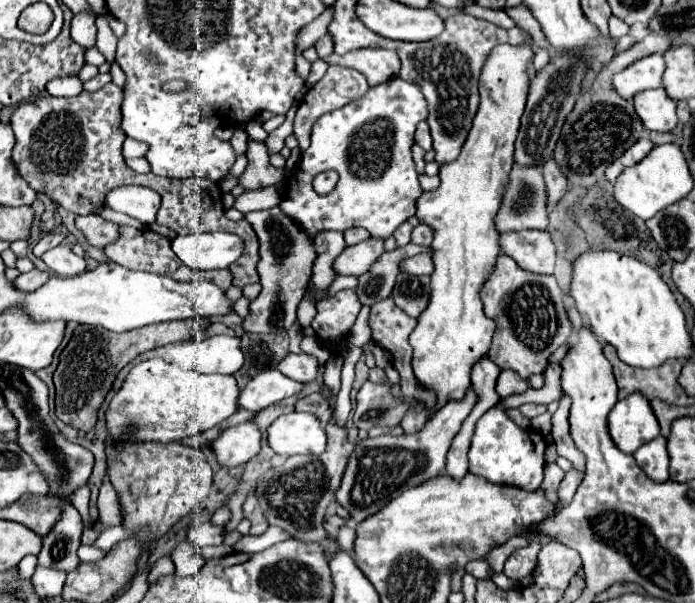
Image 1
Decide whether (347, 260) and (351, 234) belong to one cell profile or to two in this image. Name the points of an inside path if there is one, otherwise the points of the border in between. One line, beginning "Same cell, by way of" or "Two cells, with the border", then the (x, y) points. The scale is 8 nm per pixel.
Two cells, with the border (347, 246), (363, 243), (366, 239), (369, 239), (371, 236)

